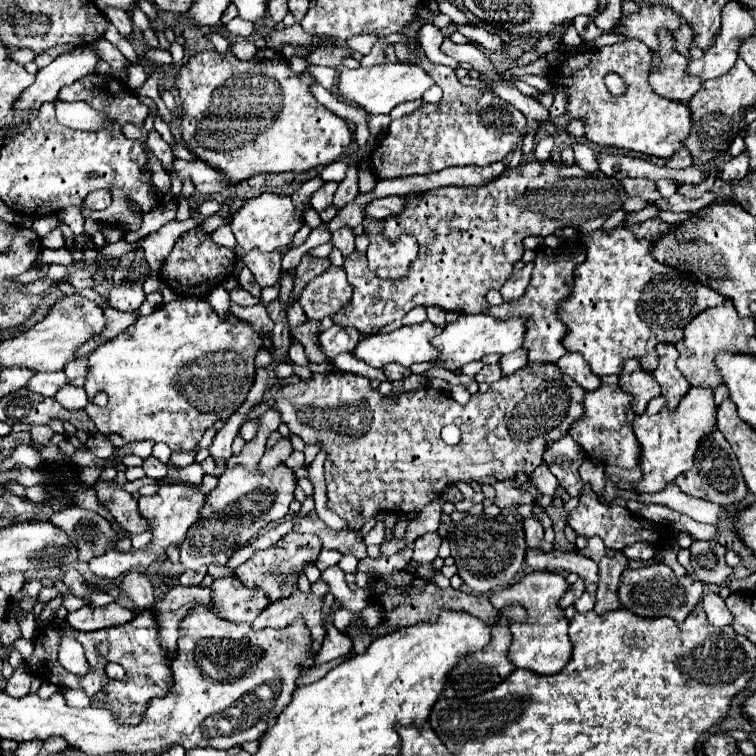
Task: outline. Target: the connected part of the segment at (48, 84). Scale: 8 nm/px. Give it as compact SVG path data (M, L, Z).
M76 48L74 52L58 56L52 64L38 70L32 86L22 90L12 106L12 114L30 122L44 102L54 102L58 98L58 90L62 86L94 72L98 60L100 58L92 48Z

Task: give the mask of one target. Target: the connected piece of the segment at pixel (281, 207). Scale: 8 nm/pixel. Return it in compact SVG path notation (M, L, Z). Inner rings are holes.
M264 192L256 198L244 200L244 206L232 216L232 222L230 222L230 228L238 240L238 246L236 246L238 260L242 252L252 250L252 248L260 248L262 252L274 252L276 248L290 244L294 234L304 226L304 214L310 208L312 208L310 202L304 202L304 208L298 212L292 202L292 196L274 194L274 192Z

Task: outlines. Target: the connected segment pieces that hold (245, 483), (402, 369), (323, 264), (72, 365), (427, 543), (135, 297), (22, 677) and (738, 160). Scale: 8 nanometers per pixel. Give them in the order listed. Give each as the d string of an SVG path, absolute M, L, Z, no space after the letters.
M280 462L276 468L268 472L246 470L244 466L228 468L220 478L218 486L208 494L208 506L202 508L200 518L186 532L184 542L180 544L180 564L190 570L198 570L200 566L220 564L226 566L232 554L252 542L264 524L274 520L282 520L288 514L290 502L294 500L294 490L298 486L298 478L290 466Z
M386 364L384 366L384 374L392 380L392 382L396 382L396 380L404 380L406 376L410 376L412 374L412 370L410 368L406 368L406 366L402 366L402 364Z
M304 254L302 262L298 264L298 270L296 270L296 280L294 280L294 300L298 300L298 292L304 288L304 284L322 274L326 268L330 266L330 260L328 258L312 258L310 254Z
M88 357L69 362L64 372L70 381L78 377L85 377L88 373Z
M424 534L414 542L414 556L410 560L412 566L418 564L430 564L436 556L438 556L438 548L440 548L442 538L438 534Z
M124 282L124 284L110 290L108 300L110 300L110 306L120 312L134 312L146 300L146 294L140 284L126 284Z
M16 668L14 674L6 680L4 688L14 698L24 698L30 692L30 674L26 668Z
M742 152L740 156L728 160L720 172L722 180L726 180L728 184L736 184L740 180L744 180L748 174L748 160L746 160L746 152Z

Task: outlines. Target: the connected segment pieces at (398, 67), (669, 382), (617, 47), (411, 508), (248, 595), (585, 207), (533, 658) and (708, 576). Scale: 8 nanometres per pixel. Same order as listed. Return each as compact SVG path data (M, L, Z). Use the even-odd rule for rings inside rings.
M384 60L382 64L370 68L342 68L338 80L338 92L346 102L362 106L368 114L390 114L390 110L402 102L418 100L422 94L434 86L434 80L414 62L400 62L400 60Z
M662 342L656 346L656 352L658 352L660 364L654 370L654 378L658 380L658 384L662 388L662 396L666 396L666 400L668 400L668 408L674 410L674 408L678 408L680 400L690 390L690 382L676 368L676 360L680 358L680 354L678 354L674 344Z
M640 40L618 42L602 48L586 48L576 54L564 54L562 62L548 70L548 78L554 86L566 88L570 94L568 114L570 118L586 120L586 138L624 150L652 154L660 158L672 158L682 148L682 142L690 136L692 112L688 104L656 96L648 84L652 68L652 52ZM616 72L624 78L628 90L622 96L606 92L604 76Z
M532 362L528 364L526 368L510 374L510 376L504 376L500 378L498 382L490 384L490 390L486 394L474 394L470 396L468 404L460 406L458 402L454 402L454 398L450 398L448 392L444 390L434 390L432 386L422 386L414 392L404 392L400 394L398 398L394 398L392 394L390 396L382 396L378 390L370 388L370 380L364 378L364 376L358 376L358 374L350 374L350 372L332 372L332 374L312 374L312 380L306 382L298 382L298 384L288 384L284 388L280 386L274 386L270 392L268 392L268 398L274 396L276 398L276 410L280 410L282 414L282 420L288 424L288 428L298 434L306 444L312 444L312 442L320 442L322 444L322 450L328 452L328 458L324 462L324 478L326 478L326 496L328 496L328 508L332 512L336 512L340 518L344 518L348 522L348 528L350 530L358 530L364 522L368 522L378 510L384 510L384 512L404 512L404 514L418 514L430 500L438 498L442 494L442 490L450 484L458 484L458 482L466 482L466 484L496 484L500 480L506 480L506 478L514 478L514 474L518 472L526 472L526 474L532 474L536 470L536 466L542 462L542 454L546 452L546 448L554 442L554 440L560 440L564 434L568 434L568 430L572 428L572 424L576 420L582 418L584 414L584 396L586 396L586 390L582 386L578 386L570 376L566 376L564 372L560 372L560 368L556 364L548 364L548 362ZM446 424L454 424L460 428L462 432L462 438L460 442L456 444L458 446L458 452L454 452L454 446L448 446L442 438L440 438L440 430L446 426ZM356 506L362 506L362 512L358 514L354 508Z
M218 578L212 584L212 604L230 622L252 622L270 600L262 588L248 588L240 578Z
M530 160L522 162L514 170L504 170L502 176L482 188L460 188L446 186L430 192L406 194L406 206L398 216L390 216L384 222L382 234L402 232L412 234L418 240L418 260L410 266L410 272L402 280L382 280L368 270L366 254L352 252L344 260L344 270L348 274L348 282L354 286L354 294L350 304L342 308L334 322L340 326L352 326L362 334L378 332L382 326L402 320L416 306L438 306L442 310L460 312L460 314L484 314L490 304L486 294L490 290L500 290L504 282L512 274L514 262L518 262L524 254L522 240L526 236L548 236L554 230L562 230L572 226L574 230L586 234L604 226L610 214L620 210L628 200L628 194L618 178L608 178L604 174L588 174L578 164L564 164L554 160Z
M530 572L520 578L520 582L494 592L490 602L494 608L502 608L502 604L520 602L528 608L528 618L522 624L512 624L510 632L514 636L514 644L510 646L510 662L516 668L526 668L536 674L558 674L572 656L572 640L568 636L568 620L564 610L558 606L558 600L566 594L570 584L562 574L554 572Z
M694 540L690 546L690 564L694 570L694 578L698 578L704 584L724 584L732 568L724 560L724 546L716 540Z

